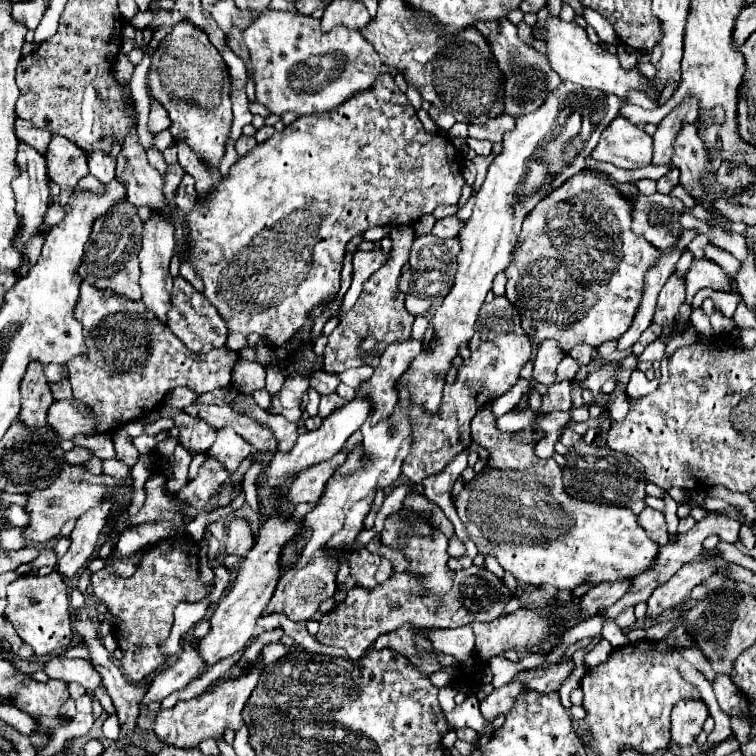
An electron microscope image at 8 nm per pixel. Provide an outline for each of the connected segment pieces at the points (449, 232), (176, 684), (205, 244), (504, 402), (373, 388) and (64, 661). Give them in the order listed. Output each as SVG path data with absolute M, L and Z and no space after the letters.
M450 216L450 218L438 220L438 222L434 224L434 228L432 228L432 234L434 234L436 238L448 240L448 238L458 236L458 232L460 232L460 228L462 228L462 226L464 226L464 224L462 224L462 222L458 222L458 220L456 220L456 216Z
M184 646L184 652L176 660L176 664L156 674L154 684L148 688L142 704L164 700L172 692L186 688L192 680L200 678L204 672L206 672L206 662L202 660L202 656L190 646Z
M380 74L378 80L366 90L358 92L358 96L350 96L350 100L344 100L334 112L324 112L318 116L298 116L290 126L286 126L282 132L274 132L266 142L258 144L254 150L250 150L246 156L240 156L236 164L230 168L230 174L222 178L222 182L212 188L184 218L188 226L186 234L186 256L190 258L190 266L196 270L200 280L204 282L204 296L214 304L222 320L226 322L228 332L240 332L244 336L248 334L260 334L266 336L266 340L274 348L282 348L296 340L298 332L308 322L312 310L320 304L328 304L336 298L340 290L340 270L342 270L342 258L346 250L346 242L352 236L364 234L372 226L400 226L400 224L414 224L424 214L430 214L436 206L444 204L458 204L464 178L460 174L462 160L458 160L458 150L450 144L448 138L440 134L428 134L418 120L414 108L410 106L408 98L398 90L394 84L394 78L390 74Z
M520 378L510 392L506 392L506 394L500 396L498 400L494 400L494 402L492 402L492 412L494 412L494 416L502 416L502 414L510 412L510 410L520 402L520 398L522 398L522 394L526 392L526 388L528 388L528 380Z
M406 340L400 344L390 344L386 352L380 356L380 364L374 368L370 380L362 382L356 392L374 392L374 404L370 404L372 420L382 420L388 412L394 412L394 404L398 402L398 394L394 392L394 384L408 370L408 364L414 356L422 352L420 340Z
M52 658L46 666L44 672L54 678L54 680L64 680L64 682L76 682L84 686L88 692L94 692L100 686L100 674L96 668L82 658Z

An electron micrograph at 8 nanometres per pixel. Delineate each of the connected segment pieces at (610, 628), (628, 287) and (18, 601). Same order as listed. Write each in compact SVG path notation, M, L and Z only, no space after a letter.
M606 619L602 629L602 637L610 644L628 644L629 639L618 627L615 620Z
M586 170L572 176L556 188L522 224L522 236L518 248L514 248L514 260L506 268L506 298L518 310L522 328L530 338L532 346L542 340L556 340L558 348L568 354L580 344L598 348L600 344L622 336L638 310L642 298L644 274L658 260L660 252L646 238L636 236L630 230L632 206L624 200L622 192L614 186L588 176Z
M50 572L48 576L32 576L24 574L16 582L8 586L8 608L6 618L16 628L18 636L34 648L38 656L50 652L62 652L72 642L72 626L70 626L70 604L68 604L68 588L58 572Z

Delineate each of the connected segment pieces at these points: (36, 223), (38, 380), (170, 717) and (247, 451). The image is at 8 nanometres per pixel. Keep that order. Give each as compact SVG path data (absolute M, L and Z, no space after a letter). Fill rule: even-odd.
M20 142L18 144L18 158L16 164L20 168L20 176L14 178L14 194L16 194L16 212L20 216L20 230L16 236L16 246L24 250L24 244L30 240L30 236L40 232L42 226L42 216L48 210L48 198L50 198L50 188L48 188L48 176L46 176L46 156L36 152L32 146Z
M42 364L28 366L20 384L20 392L22 392L22 408L16 420L22 420L22 424L26 424L28 428L46 426L46 410L50 408L54 398L50 394L48 380L42 372Z
M250 668L236 680L228 680L226 684L220 682L220 686L214 692L200 694L188 702L178 702L172 710L160 710L154 720L154 728L152 728L154 734L162 742L176 746L176 748L198 748L198 744L206 738L214 738L218 742L224 736L226 726L230 726L234 732L238 732L244 724L242 708L244 708L248 696L252 694L252 690L256 688L258 676L260 676L260 670Z
M220 428L216 442L210 448L210 454L214 454L232 474L238 470L240 462L252 454L252 446L244 438L240 438L232 428Z

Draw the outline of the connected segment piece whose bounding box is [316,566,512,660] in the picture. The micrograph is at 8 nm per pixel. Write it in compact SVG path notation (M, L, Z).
M472 566L470 570L456 572L452 590L438 602L432 598L410 596L418 588L416 578L408 572L392 574L384 584L372 590L353 587L347 592L342 604L338 604L330 614L324 614L320 620L320 630L316 638L320 644L344 648L352 660L358 660L380 634L392 632L404 624L416 628L456 628L472 622L490 622L504 614L506 602L512 598L506 584L502 584L490 570L482 570Z

